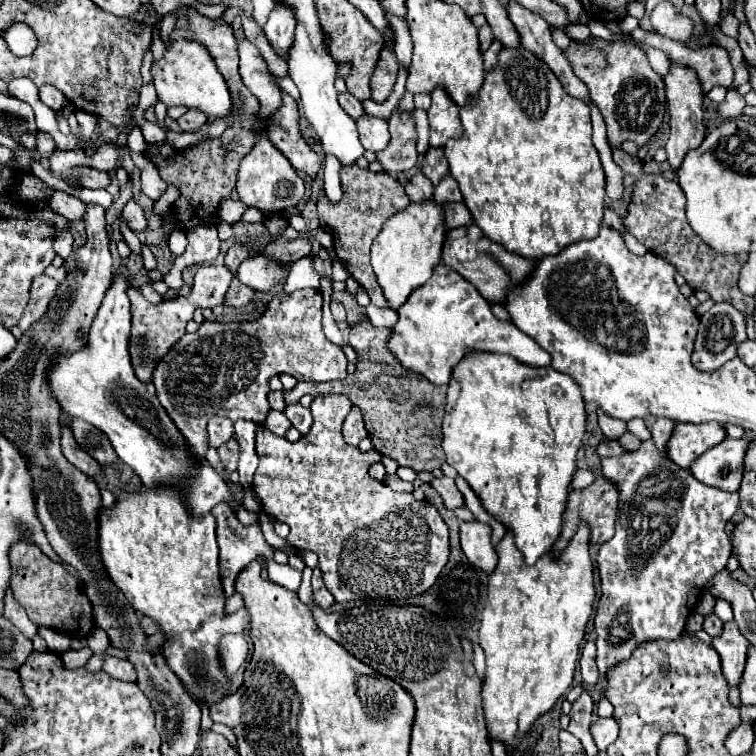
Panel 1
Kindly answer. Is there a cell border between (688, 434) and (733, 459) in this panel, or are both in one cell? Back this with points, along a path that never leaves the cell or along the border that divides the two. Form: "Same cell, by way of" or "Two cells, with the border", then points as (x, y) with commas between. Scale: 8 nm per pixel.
Two cells, with the border (688, 469), (697, 457), (702, 456), (707, 449), (718, 445), (726, 437)

